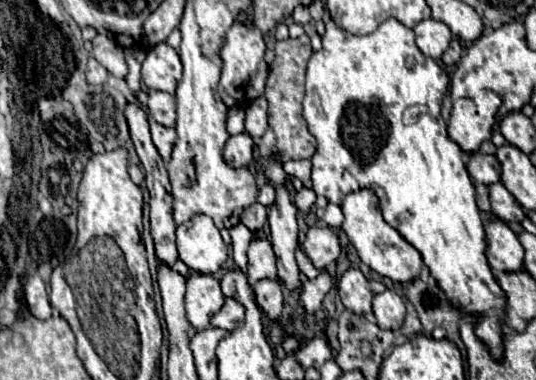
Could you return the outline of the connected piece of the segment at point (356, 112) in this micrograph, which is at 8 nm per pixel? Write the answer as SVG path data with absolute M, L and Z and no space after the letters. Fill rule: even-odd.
M390 17L386 19L374 33L370 35L352 35L346 33L344 29L340 29L332 19L326 21L326 35L322 37L322 49L318 53L314 53L308 61L308 73L306 73L306 97L304 97L304 119L308 121L308 129L310 133L316 137L318 145L316 151L312 155L312 183L314 183L314 193L326 197L330 203L342 205L344 197L352 191L360 191L360 189L370 189L376 193L376 197L380 199L380 209L384 215L384 221L388 225L392 225L412 247L418 249L418 253L422 255L424 265L428 267L430 275L438 281L440 289L446 293L446 297L450 297L450 305L454 305L454 309L462 311L464 315L472 315L476 317L476 335L482 343L486 343L486 347L490 349L490 355L494 357L494 361L502 361L502 325L504 325L504 307L506 307L506 293L502 293L502 287L498 285L496 277L492 275L492 269L488 265L486 259L486 235L484 235L484 225L482 225L482 217L480 217L480 209L476 205L476 197L474 197L474 185L470 181L470 175L466 171L466 165L462 161L462 149L450 141L448 133L446 133L446 123L440 117L440 107L442 107L442 99L448 91L448 75L442 71L442 67L432 59L426 57L416 41L414 41L414 31L404 27L398 19ZM410 107L426 107L428 113L422 113L422 117L414 117L414 119L406 119L406 111Z

